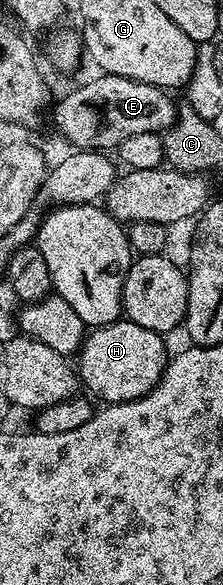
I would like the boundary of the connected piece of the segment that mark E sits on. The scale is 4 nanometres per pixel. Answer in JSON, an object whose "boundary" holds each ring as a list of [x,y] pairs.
{"boundary":[[[101,73],[100,78],[92,78],[89,82],[81,84],[77,90],[72,90],[56,107],[53,105],[52,122],[58,134],[72,145],[81,150],[98,150],[101,152],[112,152],[120,147],[122,140],[130,136],[139,136],[141,132],[160,134],[169,130],[176,122],[178,113],[177,103],[172,103],[172,98],[167,89],[150,84],[142,84],[138,80],[130,80],[122,76]]]}

